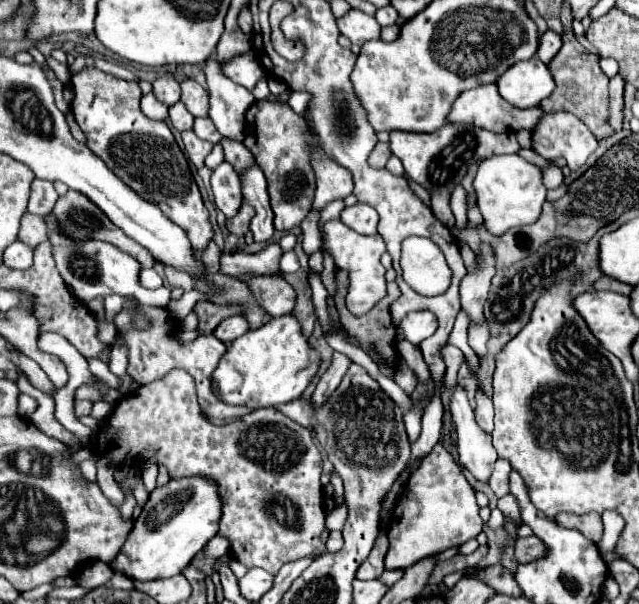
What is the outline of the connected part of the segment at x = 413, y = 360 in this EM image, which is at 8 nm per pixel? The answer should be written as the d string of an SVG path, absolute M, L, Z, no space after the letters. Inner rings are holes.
M403 339L403 341L397 343L397 351L399 351L399 357L405 361L405 365L409 365L409 369L415 373L415 377L417 377L417 381L421 385L431 379L429 371L425 369L427 365L425 365L425 361L421 357L421 349L419 347L415 347L415 345L411 345L409 341Z

